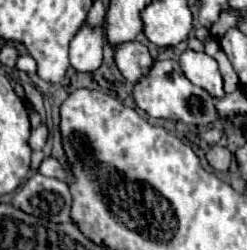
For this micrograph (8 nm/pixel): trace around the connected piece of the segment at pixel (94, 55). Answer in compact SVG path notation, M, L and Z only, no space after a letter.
M87 21L81 25L69 47L69 59L77 71L95 71L101 65L103 27L91 27Z

